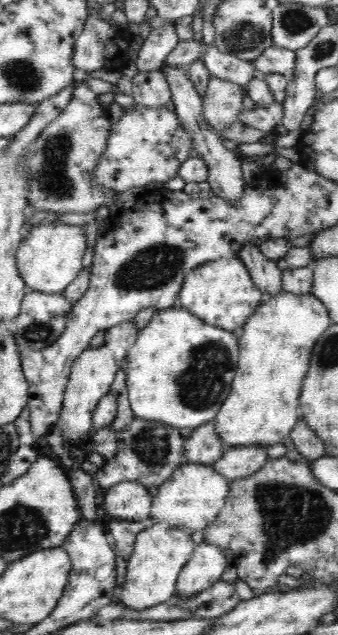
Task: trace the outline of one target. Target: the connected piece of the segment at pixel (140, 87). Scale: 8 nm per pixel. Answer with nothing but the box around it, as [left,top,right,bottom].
[131,70,172,108]

